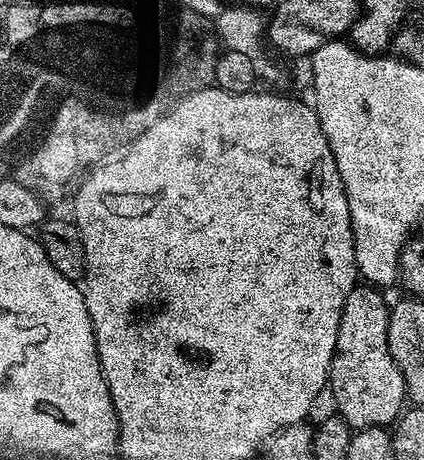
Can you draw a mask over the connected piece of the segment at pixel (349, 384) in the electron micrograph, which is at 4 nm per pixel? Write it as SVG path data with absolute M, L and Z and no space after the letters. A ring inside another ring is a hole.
M368 283L353 286L343 315L339 319L339 335L329 368L328 392L333 392L336 412L348 423L350 430L389 427L400 418L406 404L403 375L395 363L387 343L390 302L380 288Z

